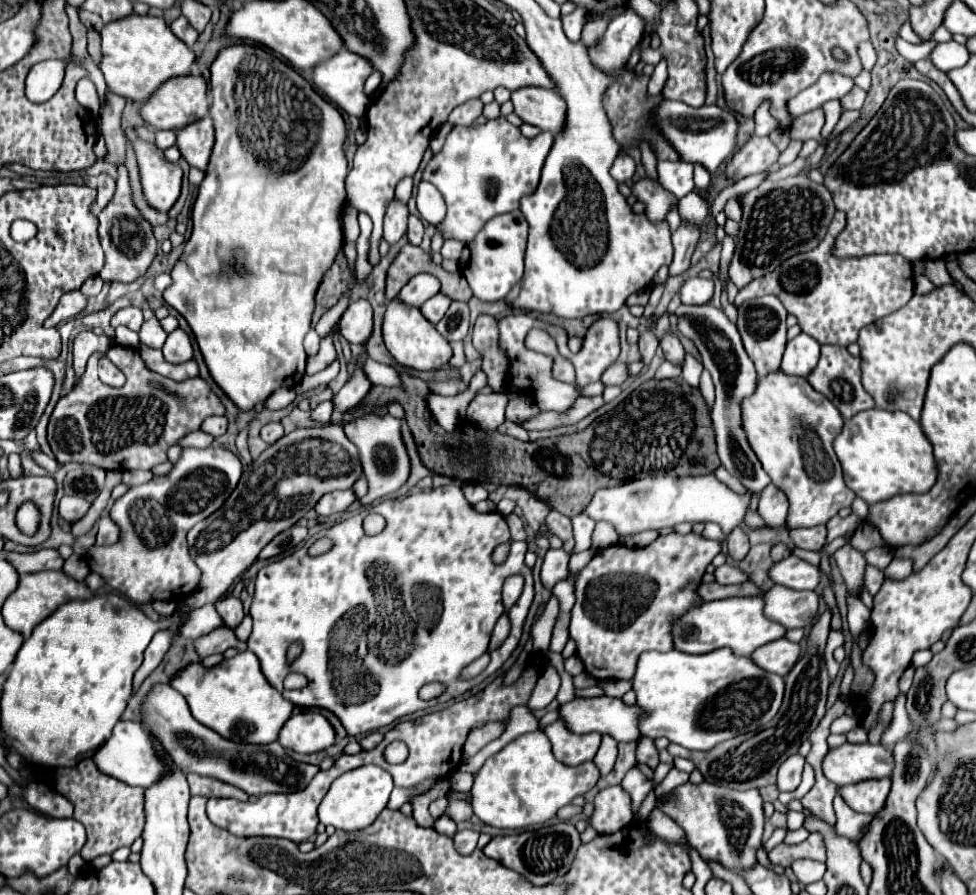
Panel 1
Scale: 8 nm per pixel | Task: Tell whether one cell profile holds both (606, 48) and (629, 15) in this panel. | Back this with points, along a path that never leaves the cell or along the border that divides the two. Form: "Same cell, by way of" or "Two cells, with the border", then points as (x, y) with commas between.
Same cell, by way of (608, 38)

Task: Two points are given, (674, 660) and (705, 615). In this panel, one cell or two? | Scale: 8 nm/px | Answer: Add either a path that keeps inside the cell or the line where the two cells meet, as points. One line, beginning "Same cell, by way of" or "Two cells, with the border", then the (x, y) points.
Two cells, with the border (674, 648), (677, 651), (695, 655), (729, 648), (731, 651), (734, 651), (735, 655), (749, 656)

